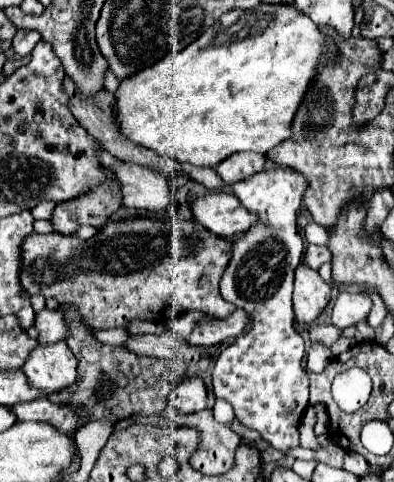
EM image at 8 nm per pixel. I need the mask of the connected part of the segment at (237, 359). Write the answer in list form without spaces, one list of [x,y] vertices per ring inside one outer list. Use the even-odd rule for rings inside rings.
[[[275,167],[269,171],[261,171],[251,179],[243,179],[233,185],[233,193],[239,203],[257,215],[257,223],[233,243],[231,261],[221,277],[219,289],[225,301],[233,303],[235,307],[243,309],[251,319],[251,331],[247,335],[240,335],[229,347],[223,349],[219,355],[215,369],[213,369],[213,389],[219,399],[225,399],[233,405],[235,417],[247,425],[249,429],[259,431],[259,435],[279,451],[287,451],[299,445],[299,423],[309,403],[309,377],[307,371],[301,367],[301,359],[305,355],[305,345],[299,333],[295,331],[295,313],[291,305],[291,289],[293,289],[293,273],[301,263],[303,253],[303,239],[297,233],[295,215],[299,211],[303,191],[307,183],[303,175],[295,175],[291,169]]]

